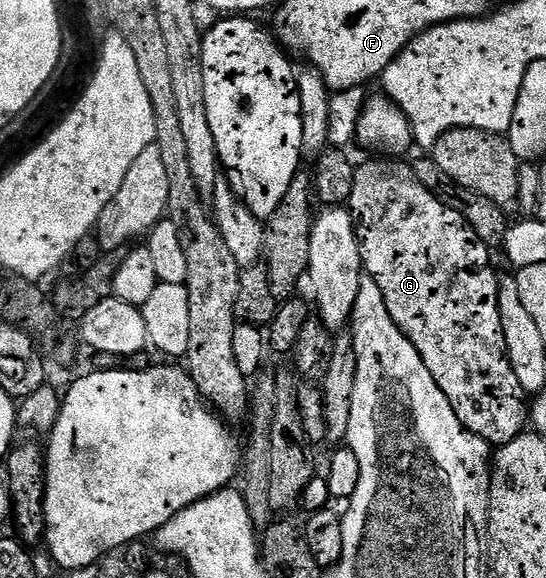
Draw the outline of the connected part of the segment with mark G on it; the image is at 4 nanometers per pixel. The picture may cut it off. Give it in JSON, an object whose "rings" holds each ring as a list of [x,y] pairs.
{"rings":[[[366,158],[354,169],[354,181],[348,201],[348,211],[354,218],[354,231],[358,234],[358,245],[362,255],[362,267],[365,275],[371,276],[380,286],[380,294],[384,294],[384,306],[388,306],[388,314],[392,314],[392,322],[401,330],[416,346],[424,366],[436,378],[436,386],[444,390],[448,402],[452,402],[452,410],[456,410],[456,418],[460,418],[469,432],[484,438],[491,446],[501,446],[512,442],[517,436],[522,435],[528,424],[528,394],[520,386],[520,381],[516,379],[515,372],[512,371],[512,362],[506,353],[506,343],[502,333],[502,319],[498,309],[498,281],[499,273],[494,273],[494,268],[490,265],[490,248],[485,244],[483,237],[476,231],[456,210],[444,206],[440,198],[436,198],[426,189],[414,176],[413,167],[402,158]]]}

